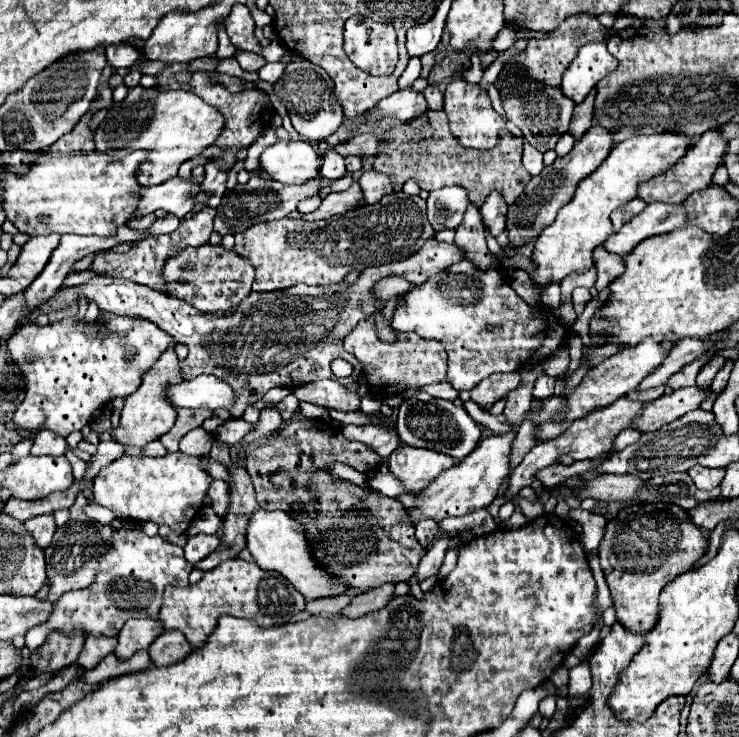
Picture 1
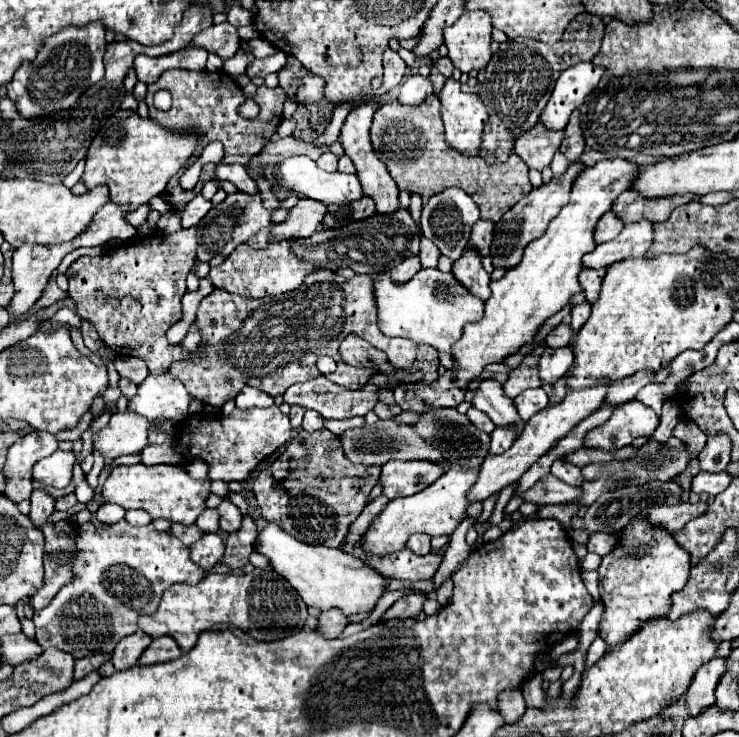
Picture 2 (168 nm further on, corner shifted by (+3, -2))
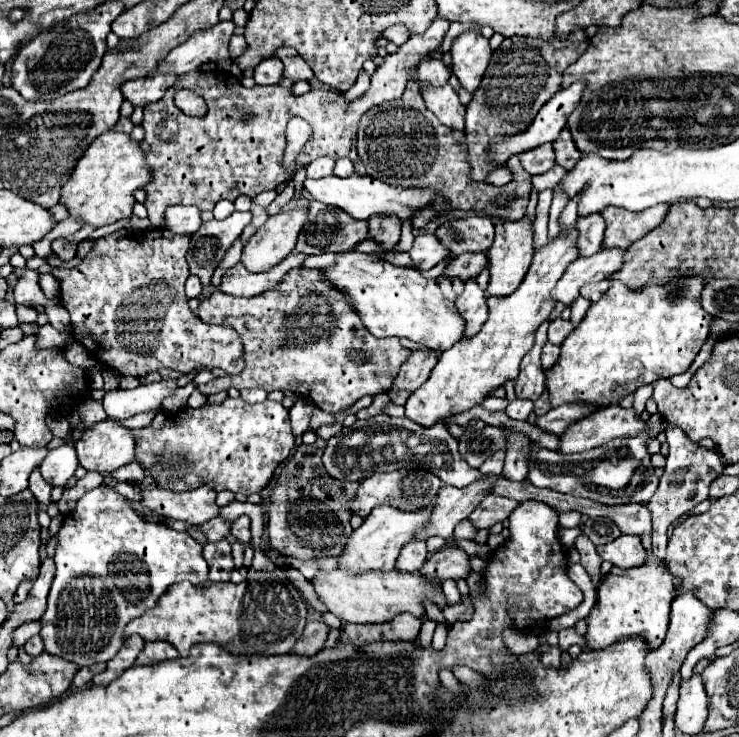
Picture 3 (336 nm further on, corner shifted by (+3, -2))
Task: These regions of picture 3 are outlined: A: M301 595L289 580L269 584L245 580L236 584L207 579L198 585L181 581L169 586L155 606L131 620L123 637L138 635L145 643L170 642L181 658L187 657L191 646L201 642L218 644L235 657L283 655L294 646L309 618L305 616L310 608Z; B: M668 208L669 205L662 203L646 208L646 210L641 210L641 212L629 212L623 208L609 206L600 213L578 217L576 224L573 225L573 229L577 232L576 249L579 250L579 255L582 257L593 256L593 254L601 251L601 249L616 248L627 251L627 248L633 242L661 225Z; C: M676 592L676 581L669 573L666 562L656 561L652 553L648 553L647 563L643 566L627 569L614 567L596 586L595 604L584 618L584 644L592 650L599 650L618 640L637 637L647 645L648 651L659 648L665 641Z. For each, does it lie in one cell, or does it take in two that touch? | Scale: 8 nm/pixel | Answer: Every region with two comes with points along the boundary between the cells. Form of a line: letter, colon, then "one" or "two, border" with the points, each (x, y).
A: one
B: two, border (600, 212), (605, 225), (602, 248)
C: one

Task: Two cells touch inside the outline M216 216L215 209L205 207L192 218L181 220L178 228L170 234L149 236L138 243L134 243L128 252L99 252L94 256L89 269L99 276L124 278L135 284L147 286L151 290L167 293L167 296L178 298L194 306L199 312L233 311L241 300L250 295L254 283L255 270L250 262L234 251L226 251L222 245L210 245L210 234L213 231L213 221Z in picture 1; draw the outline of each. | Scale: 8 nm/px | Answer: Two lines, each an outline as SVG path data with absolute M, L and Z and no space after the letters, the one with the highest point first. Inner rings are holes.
M205 207L192 218L181 220L178 228L170 234L149 236L138 243L134 243L128 252L99 252L94 256L89 269L99 276L124 278L135 284L147 286L151 290L167 293L166 282L163 277L163 265L167 260L179 255L186 247L200 247L208 244L213 231L213 221L216 216L215 209Z
M203 244L186 247L163 265L167 296L178 298L194 306L199 312L233 311L241 300L250 295L255 270L250 262L234 251L226 251L222 245Z

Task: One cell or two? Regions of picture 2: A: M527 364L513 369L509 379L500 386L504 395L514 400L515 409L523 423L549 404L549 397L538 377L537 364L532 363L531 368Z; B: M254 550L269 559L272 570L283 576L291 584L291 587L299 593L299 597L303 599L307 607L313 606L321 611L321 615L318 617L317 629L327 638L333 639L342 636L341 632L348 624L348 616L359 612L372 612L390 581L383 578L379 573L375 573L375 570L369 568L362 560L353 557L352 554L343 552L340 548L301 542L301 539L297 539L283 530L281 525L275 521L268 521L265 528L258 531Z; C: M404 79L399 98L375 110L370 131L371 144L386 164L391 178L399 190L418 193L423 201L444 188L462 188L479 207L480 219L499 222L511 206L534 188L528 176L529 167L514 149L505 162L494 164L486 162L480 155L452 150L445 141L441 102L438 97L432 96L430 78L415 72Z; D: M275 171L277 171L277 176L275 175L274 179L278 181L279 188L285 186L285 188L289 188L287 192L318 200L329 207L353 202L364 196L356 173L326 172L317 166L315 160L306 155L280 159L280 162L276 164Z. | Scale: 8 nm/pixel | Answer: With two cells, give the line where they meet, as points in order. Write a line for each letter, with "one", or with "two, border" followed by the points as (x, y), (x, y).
A: two, border (541, 386), (523, 389), (513, 399)
B: two, border (321, 611), (336, 607), (347, 617)
C: two, border (431, 96), (428, 96), (417, 105), (405, 105), (400, 103), (398, 99)
D: one

